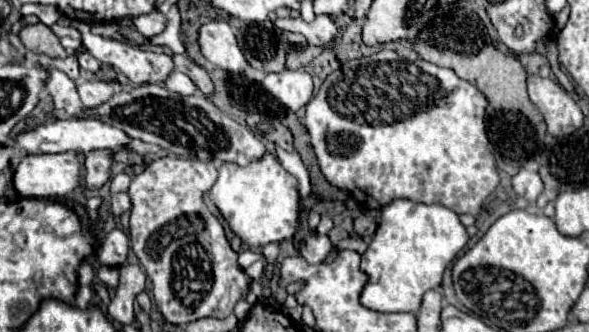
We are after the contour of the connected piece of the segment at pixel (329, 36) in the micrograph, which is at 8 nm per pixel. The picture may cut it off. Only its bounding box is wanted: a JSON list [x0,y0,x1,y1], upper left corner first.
[295,16,337,46]

